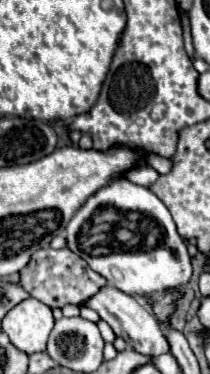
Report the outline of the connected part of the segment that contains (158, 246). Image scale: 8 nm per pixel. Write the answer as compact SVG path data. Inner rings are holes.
M120 178L100 192L74 214L66 226L68 248L84 258L106 282L124 294L144 296L184 286L192 276L190 254L176 232L172 216L162 200L148 188ZM110 242L110 246L104 246Z

